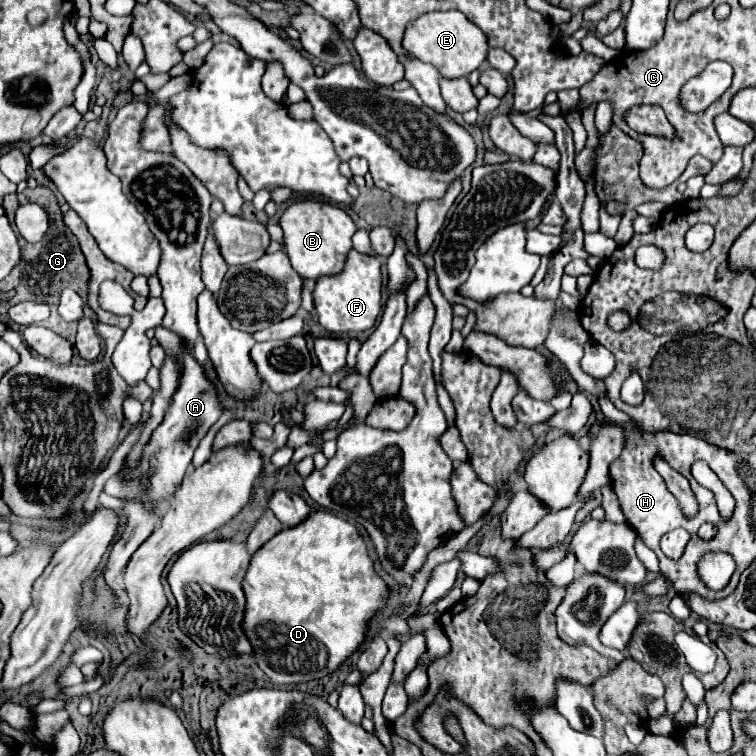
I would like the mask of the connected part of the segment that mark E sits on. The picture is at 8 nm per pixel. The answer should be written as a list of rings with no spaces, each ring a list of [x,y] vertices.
[[[458,10],[428,12],[428,14],[418,16],[404,30],[402,46],[414,58],[418,58],[426,64],[432,64],[444,78],[468,76],[486,60],[486,50],[488,50],[488,42],[486,42],[484,32]]]

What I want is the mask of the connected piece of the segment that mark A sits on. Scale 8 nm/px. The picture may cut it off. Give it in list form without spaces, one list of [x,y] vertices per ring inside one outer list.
[[[186,354],[182,380],[174,396],[174,404],[170,406],[166,420],[154,430],[154,436],[146,446],[146,456],[142,456],[142,468],[138,468],[138,472],[134,472],[134,480],[130,480],[132,488],[126,488],[126,484],[122,484],[118,476],[112,476],[106,482],[104,492],[116,498],[142,498],[144,502],[150,504],[160,504],[162,500],[170,498],[176,486],[182,482],[182,476],[188,464],[192,462],[192,454],[198,448],[198,442],[206,436],[210,426],[220,416],[222,416],[222,408],[216,396],[216,388],[206,380],[202,366],[190,354]]]

